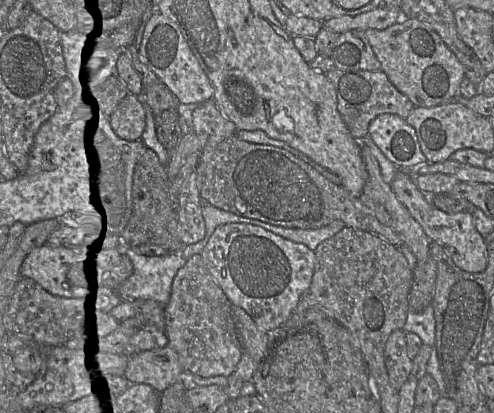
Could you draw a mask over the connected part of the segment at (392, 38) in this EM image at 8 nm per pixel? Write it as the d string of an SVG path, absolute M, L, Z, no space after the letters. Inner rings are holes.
M401 19L382 30L367 29L364 34L381 64L381 70L415 107L434 107L459 94L460 84L465 78L464 66L428 25L417 19Z

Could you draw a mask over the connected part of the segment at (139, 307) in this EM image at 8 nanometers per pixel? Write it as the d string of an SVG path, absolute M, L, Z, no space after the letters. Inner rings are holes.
M136 299L119 303L119 307L107 314L119 327L137 327L152 332L158 346L166 346L164 334L164 306L154 300Z

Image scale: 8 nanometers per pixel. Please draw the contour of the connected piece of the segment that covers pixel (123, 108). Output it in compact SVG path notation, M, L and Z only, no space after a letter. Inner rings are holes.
M127 94L120 102L117 113L109 118L114 131L128 141L142 140L146 112L137 96Z

